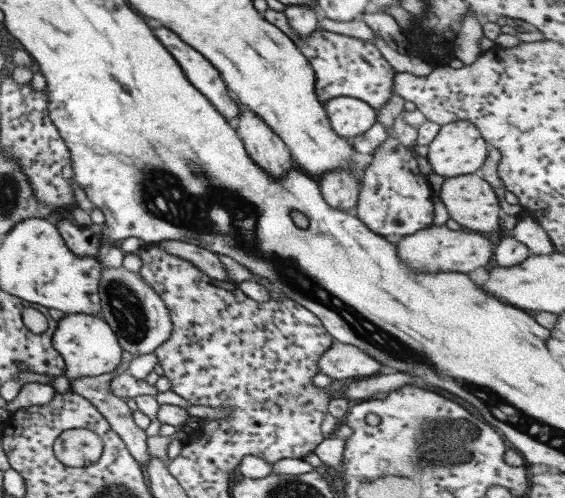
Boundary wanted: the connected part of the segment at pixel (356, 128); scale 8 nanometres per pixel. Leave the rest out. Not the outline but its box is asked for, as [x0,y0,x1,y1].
[324,97,378,137]

